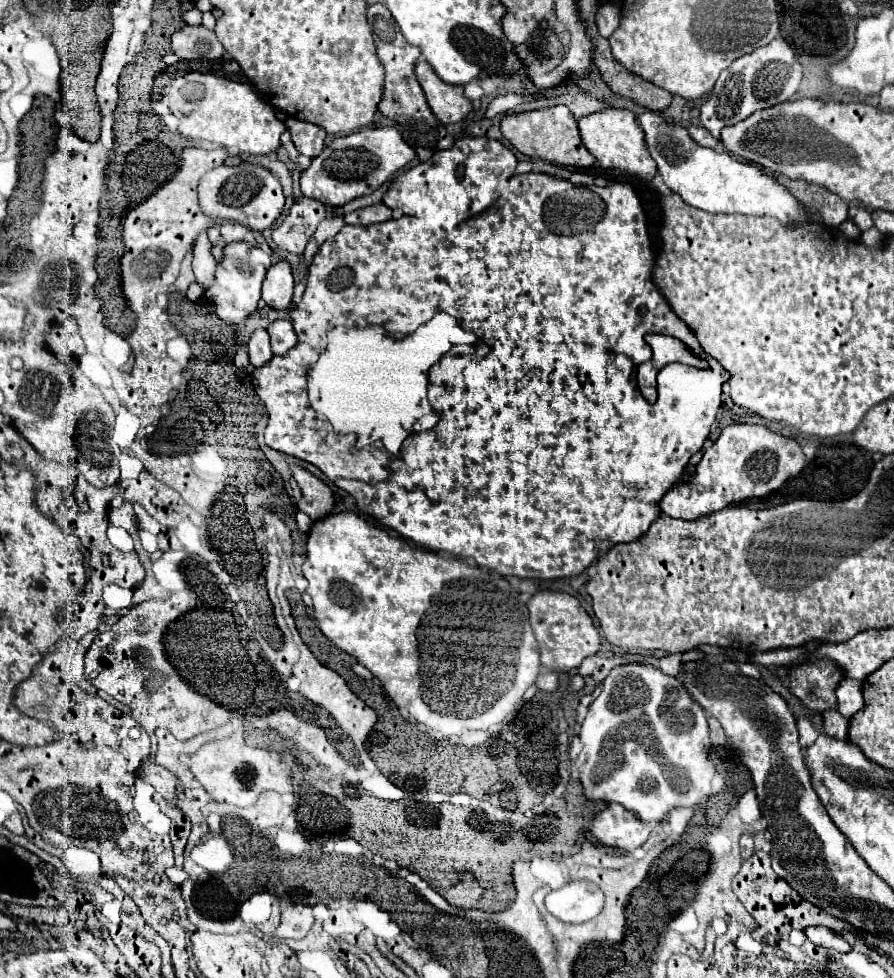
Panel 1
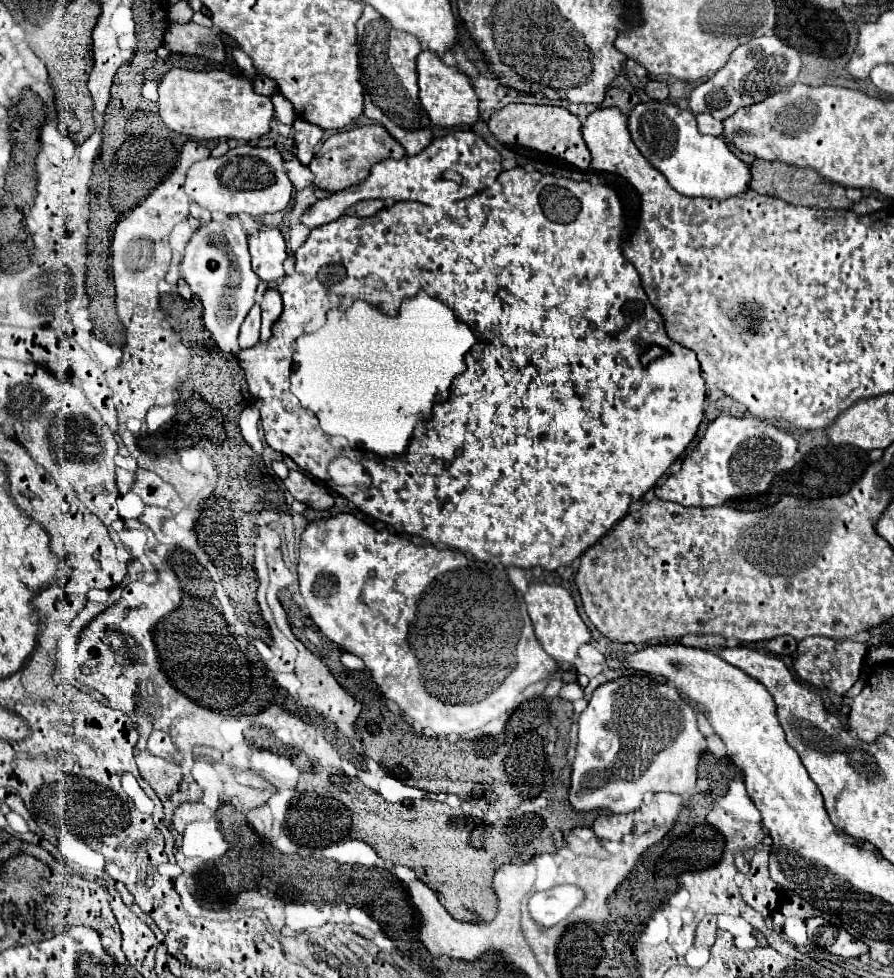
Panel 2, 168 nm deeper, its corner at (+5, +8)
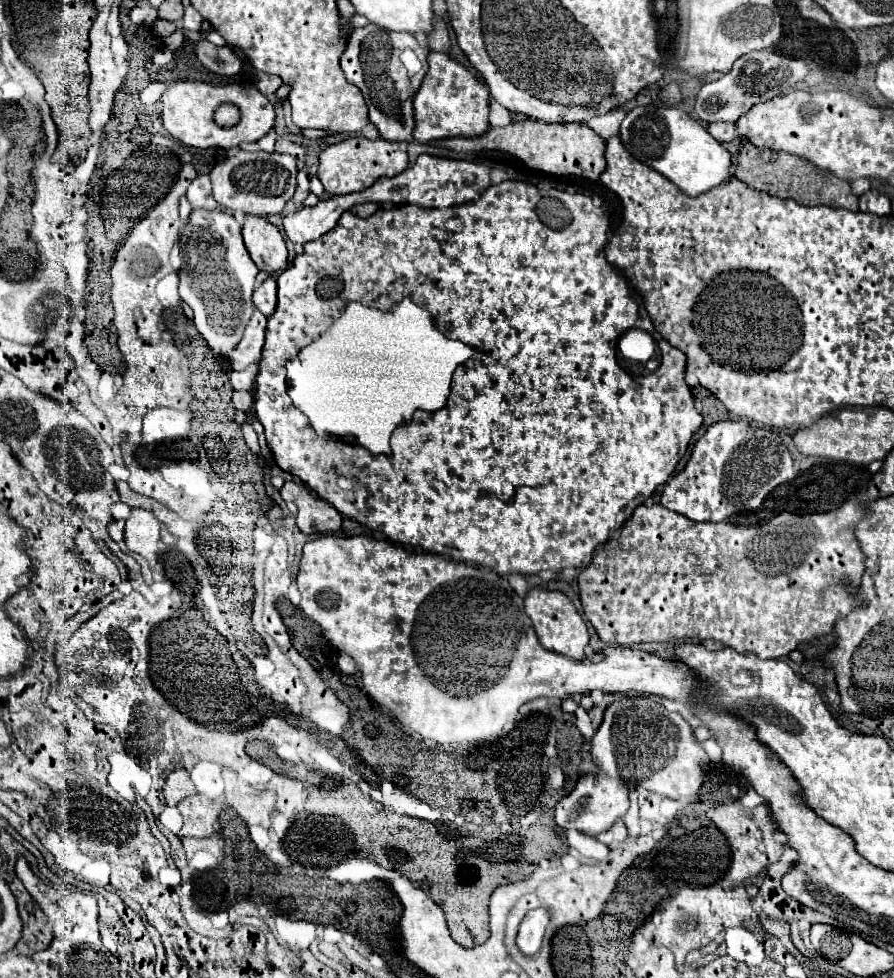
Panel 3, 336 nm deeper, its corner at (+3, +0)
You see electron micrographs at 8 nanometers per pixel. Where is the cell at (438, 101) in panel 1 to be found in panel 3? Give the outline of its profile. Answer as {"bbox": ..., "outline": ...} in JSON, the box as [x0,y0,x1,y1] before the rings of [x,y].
{"bbox":[415,52,489,142],"outline":[[[431,52],[429,70],[419,94],[415,94],[415,142],[431,142],[455,136],[481,136],[489,128],[489,90],[465,66],[453,62],[443,52]]]}

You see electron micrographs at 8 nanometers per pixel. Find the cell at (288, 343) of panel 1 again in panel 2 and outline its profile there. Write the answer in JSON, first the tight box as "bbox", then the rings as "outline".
{"bbox":[259,288,283,342],"outline":[[[267,288],[259,306],[263,312],[263,326],[261,326],[261,338],[259,340],[265,342],[271,338],[271,326],[275,324],[275,320],[281,316],[281,310],[283,310],[283,302],[281,302],[279,292],[275,288]]]}

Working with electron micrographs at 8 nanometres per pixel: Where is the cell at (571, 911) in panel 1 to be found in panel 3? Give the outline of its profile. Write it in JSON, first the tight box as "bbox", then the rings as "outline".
{"bbox":[517,908,551,954],"outline":[[[535,908],[527,912],[517,934],[517,946],[523,954],[535,954],[541,948],[543,934],[545,934],[549,920],[551,920],[549,908]]]}

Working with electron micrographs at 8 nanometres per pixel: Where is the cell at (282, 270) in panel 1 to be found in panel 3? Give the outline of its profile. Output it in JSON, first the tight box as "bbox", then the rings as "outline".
{"bbox":[243,216,287,274],"outline":[[[245,216],[243,240],[255,266],[267,274],[279,274],[287,268],[287,246],[273,224],[259,216]]]}

